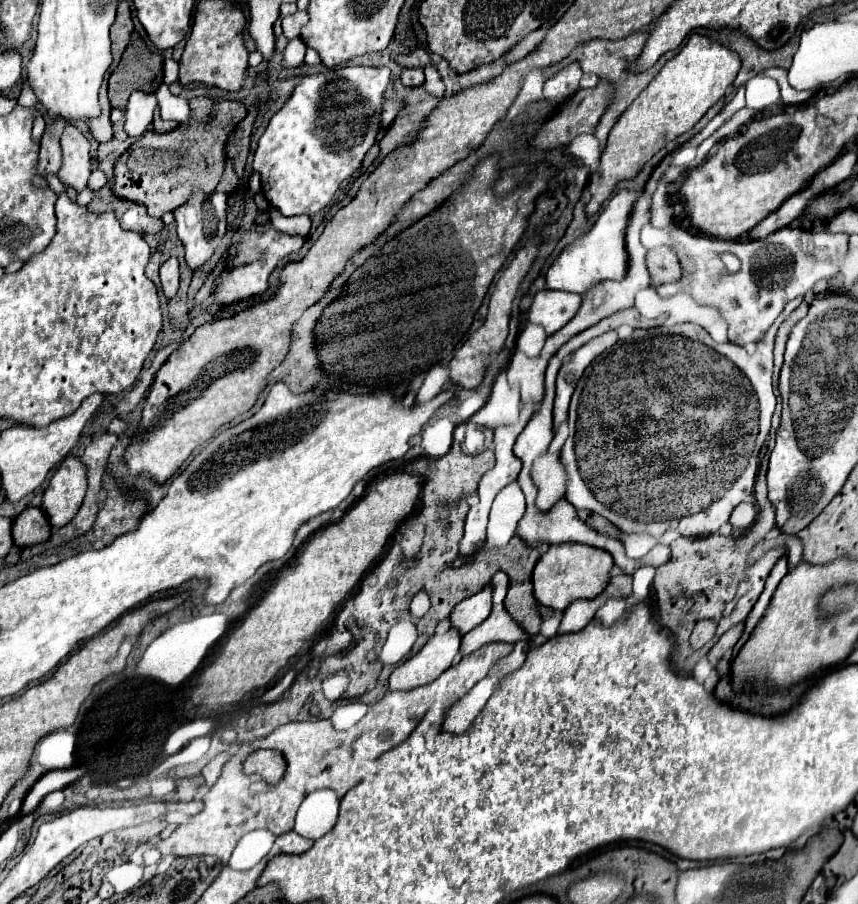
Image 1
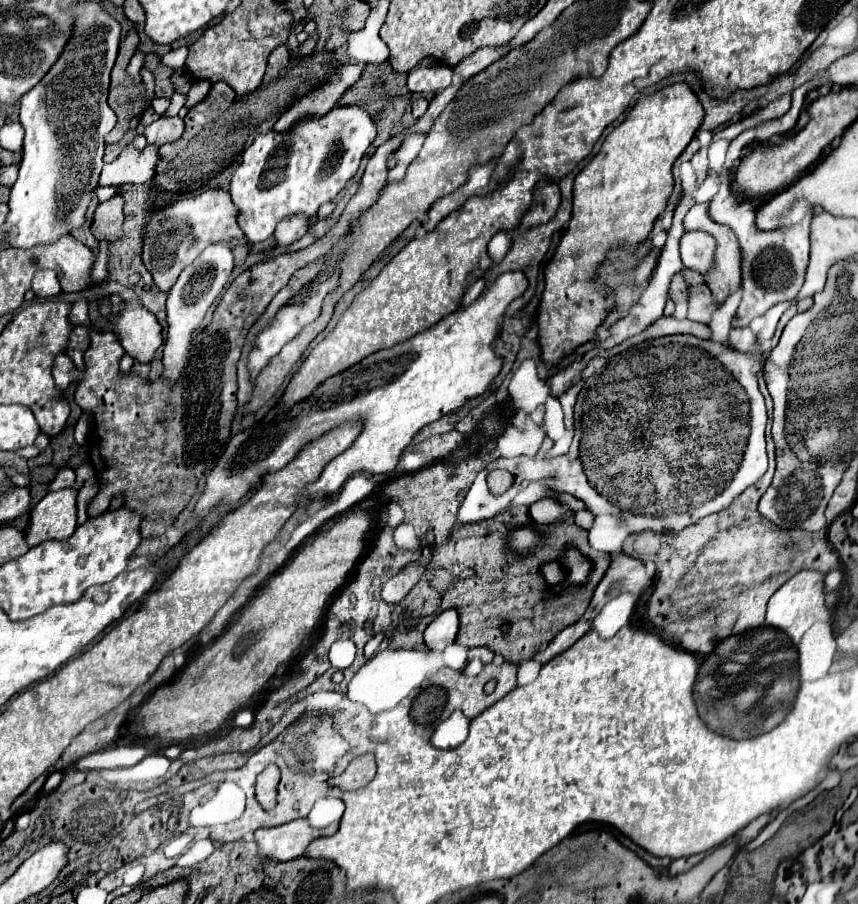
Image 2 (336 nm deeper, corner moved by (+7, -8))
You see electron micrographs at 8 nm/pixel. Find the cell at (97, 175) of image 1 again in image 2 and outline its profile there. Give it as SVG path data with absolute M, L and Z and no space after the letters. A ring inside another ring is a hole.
M147 144L143 150L135 146L125 146L129 158L121 156L111 164L103 166L99 186L121 186L121 184L143 184L153 178L155 164L159 162L159 146Z

